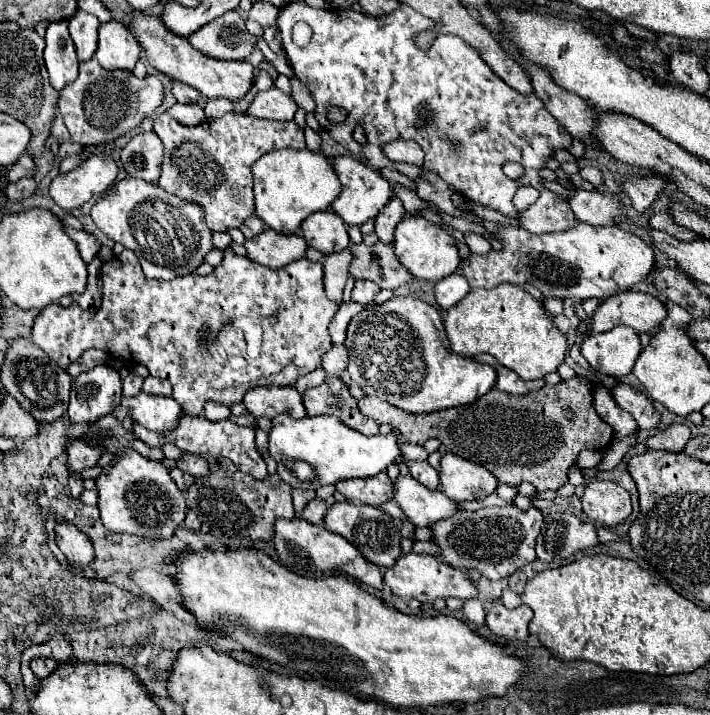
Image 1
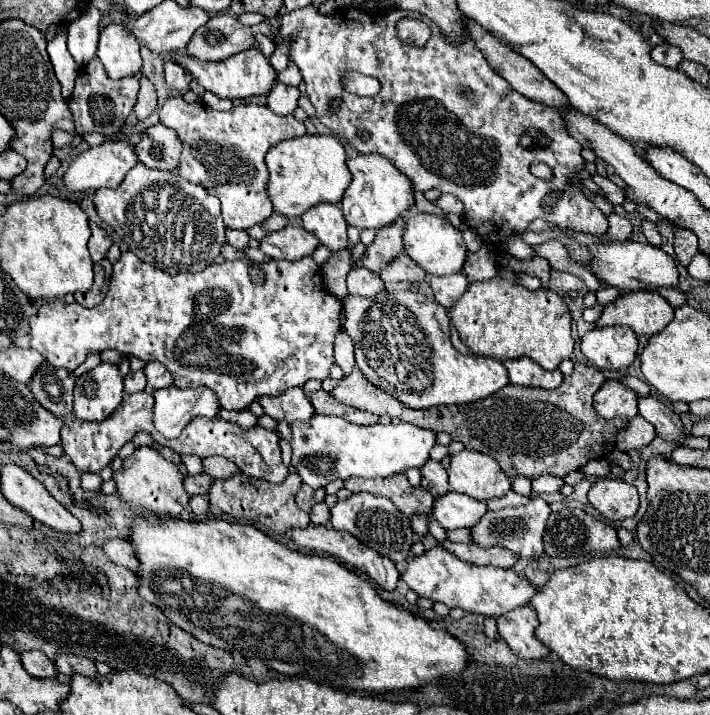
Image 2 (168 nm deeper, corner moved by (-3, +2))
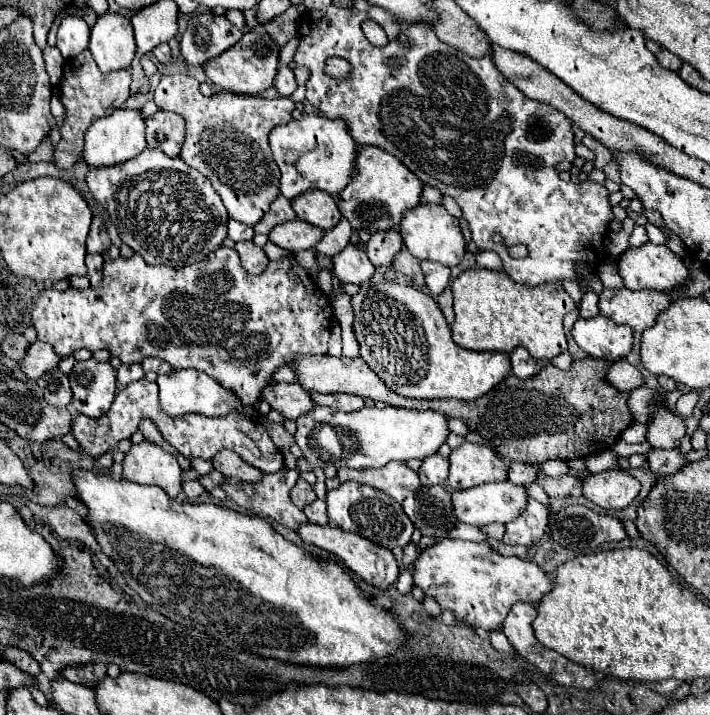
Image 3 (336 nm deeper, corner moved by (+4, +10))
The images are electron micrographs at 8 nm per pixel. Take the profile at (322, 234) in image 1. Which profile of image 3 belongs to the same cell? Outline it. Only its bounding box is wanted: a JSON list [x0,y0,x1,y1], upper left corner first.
[291,190,341,230]

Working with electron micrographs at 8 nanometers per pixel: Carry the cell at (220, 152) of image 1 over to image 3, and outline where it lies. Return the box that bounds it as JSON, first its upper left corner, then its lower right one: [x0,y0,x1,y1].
[155,74,295,226]

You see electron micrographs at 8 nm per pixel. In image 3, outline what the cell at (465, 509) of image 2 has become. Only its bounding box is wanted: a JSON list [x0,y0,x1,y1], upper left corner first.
[451,482,527,526]

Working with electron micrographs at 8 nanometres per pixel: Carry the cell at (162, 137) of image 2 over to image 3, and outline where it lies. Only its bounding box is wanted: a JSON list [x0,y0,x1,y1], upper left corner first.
[147,110,185,158]

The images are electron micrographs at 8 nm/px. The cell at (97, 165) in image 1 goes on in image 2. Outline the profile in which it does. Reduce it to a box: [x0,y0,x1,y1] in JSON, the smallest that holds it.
[64,140,138,192]

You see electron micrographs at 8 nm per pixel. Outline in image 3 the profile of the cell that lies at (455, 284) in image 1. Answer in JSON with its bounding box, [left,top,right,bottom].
[421,260,449,298]

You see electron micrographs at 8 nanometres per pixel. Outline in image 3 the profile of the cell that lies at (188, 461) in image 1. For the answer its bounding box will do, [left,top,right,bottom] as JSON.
[211,450,263,482]

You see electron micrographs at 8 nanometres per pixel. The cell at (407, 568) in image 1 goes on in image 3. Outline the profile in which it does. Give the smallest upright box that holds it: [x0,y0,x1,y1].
[413,538,553,632]

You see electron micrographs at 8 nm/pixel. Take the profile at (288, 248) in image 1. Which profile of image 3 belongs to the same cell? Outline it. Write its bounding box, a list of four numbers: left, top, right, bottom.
[269,218,325,252]

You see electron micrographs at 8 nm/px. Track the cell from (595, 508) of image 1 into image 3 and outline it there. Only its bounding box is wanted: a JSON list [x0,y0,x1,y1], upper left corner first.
[583,470,639,510]

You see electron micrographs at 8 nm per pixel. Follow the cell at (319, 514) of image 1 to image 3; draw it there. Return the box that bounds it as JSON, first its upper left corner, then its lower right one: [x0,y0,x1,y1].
[303,500,329,524]

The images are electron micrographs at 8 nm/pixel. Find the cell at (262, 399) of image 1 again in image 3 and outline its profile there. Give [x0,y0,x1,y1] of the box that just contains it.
[263,382,315,420]

